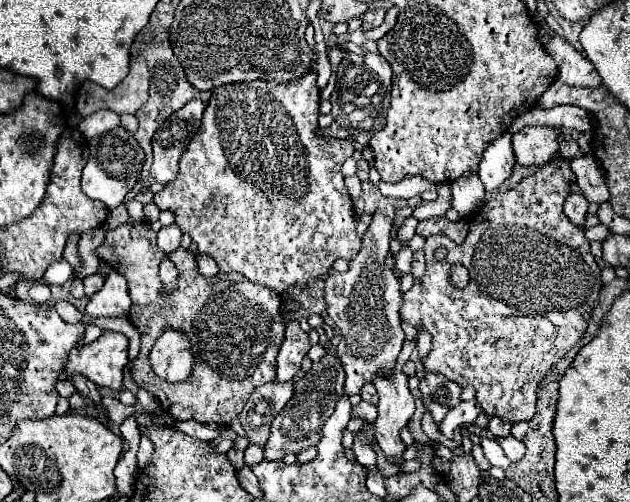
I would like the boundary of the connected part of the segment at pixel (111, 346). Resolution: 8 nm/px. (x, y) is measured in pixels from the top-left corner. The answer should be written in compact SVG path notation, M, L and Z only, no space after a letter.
M102 331L102 335L78 353L70 353L66 373L80 373L98 387L118 391L122 387L122 369L128 363L128 339L124 333Z

